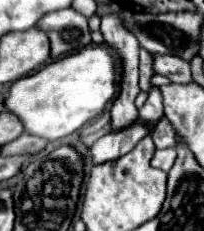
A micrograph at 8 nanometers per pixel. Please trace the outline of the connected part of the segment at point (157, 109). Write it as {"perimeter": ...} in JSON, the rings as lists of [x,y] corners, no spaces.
{"perimeter":[[[157,87],[149,89],[149,97],[145,101],[145,105],[139,109],[139,117],[145,123],[155,125],[161,117],[163,117],[163,99],[161,99],[161,91]]]}

